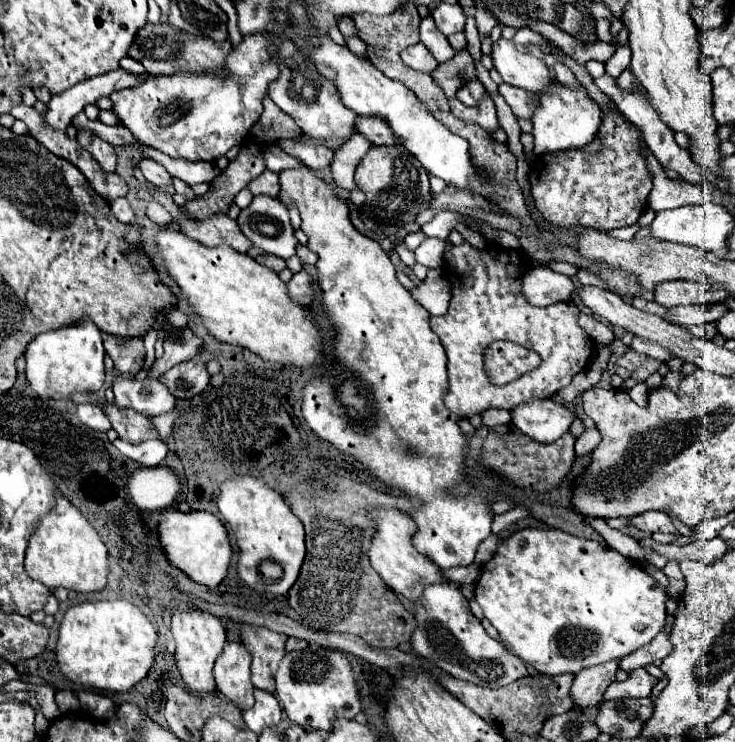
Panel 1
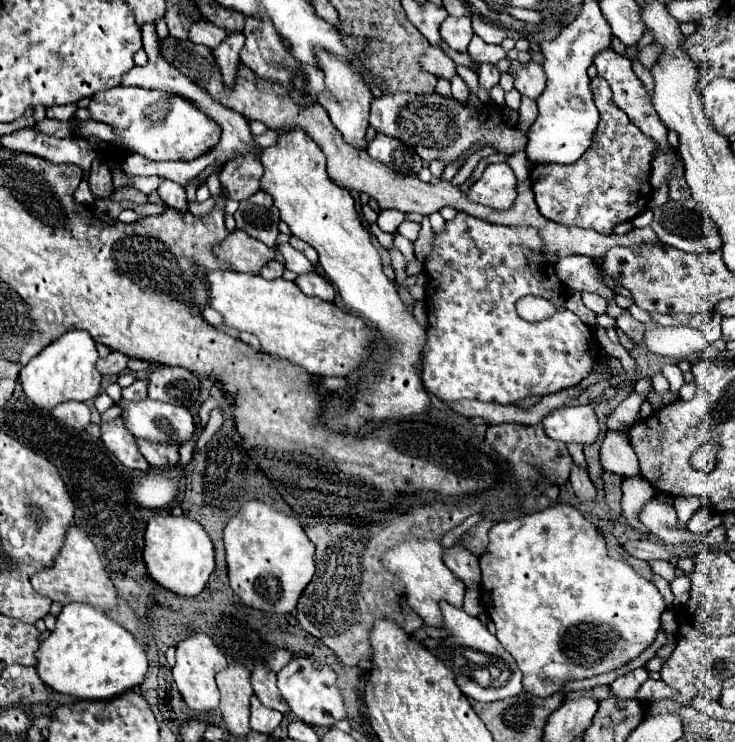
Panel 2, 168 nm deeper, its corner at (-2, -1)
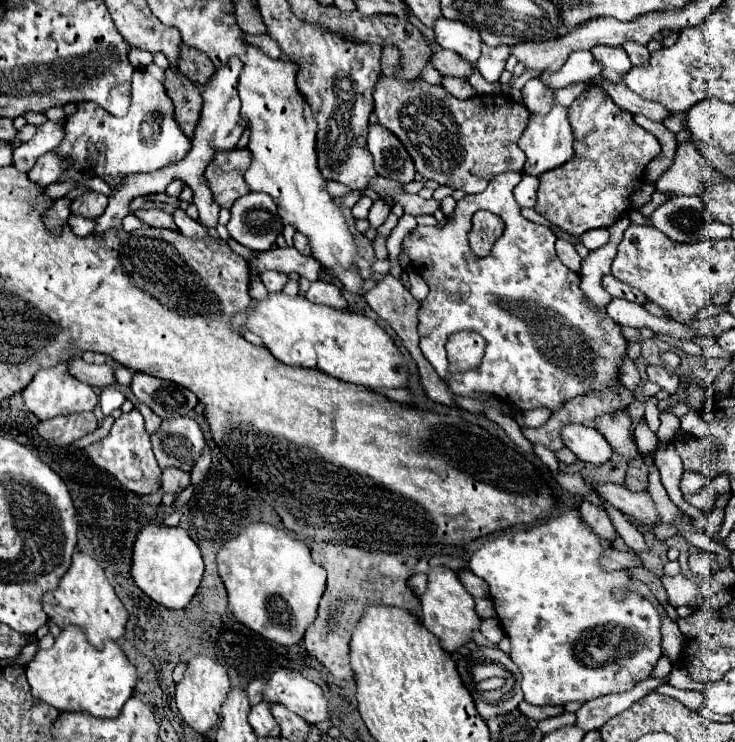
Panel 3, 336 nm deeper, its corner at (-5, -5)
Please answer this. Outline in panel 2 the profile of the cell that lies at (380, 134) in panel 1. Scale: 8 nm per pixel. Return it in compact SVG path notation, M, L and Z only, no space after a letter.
M389 94L379 96L371 102L369 124L385 136L393 136L407 144L419 148L423 162L443 160L447 164L459 160L459 156L471 148L475 142L483 140L487 146L497 148L503 154L515 154L527 144L525 134L519 128L509 128L503 122L501 112L491 106L485 106L481 112L469 110L465 104L459 104L455 98L447 100L445 96L411 96L411 94Z

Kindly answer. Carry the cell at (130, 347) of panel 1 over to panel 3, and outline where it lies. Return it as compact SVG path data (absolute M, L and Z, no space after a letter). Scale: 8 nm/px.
M74 358L68 362L68 374L76 380L90 386L110 386L114 384L114 368L108 364L88 364L82 358Z

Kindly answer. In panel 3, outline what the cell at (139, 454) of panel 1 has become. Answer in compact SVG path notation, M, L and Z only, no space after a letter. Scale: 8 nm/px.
M132 410L128 414L122 414L114 426L110 428L108 436L102 440L90 444L84 448L84 456L98 468L104 470L106 474L114 476L122 488L136 492L136 494L152 494L160 490L160 468L156 464L152 446L150 446L150 434L144 428L144 418L138 410Z

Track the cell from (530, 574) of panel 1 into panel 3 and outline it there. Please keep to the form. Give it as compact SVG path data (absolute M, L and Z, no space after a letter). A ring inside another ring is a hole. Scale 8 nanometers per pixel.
M564 510L540 526L498 534L470 558L470 572L488 582L498 620L512 642L510 658L522 674L524 700L530 704L564 706L568 702L590 702L600 696L626 692L650 678L662 656L660 616L656 608L628 590L630 576L624 570L602 572L598 564L602 550L600 538L582 522L580 512ZM610 588L622 588L626 600L614 600ZM632 640L642 642L636 642L632 648Z

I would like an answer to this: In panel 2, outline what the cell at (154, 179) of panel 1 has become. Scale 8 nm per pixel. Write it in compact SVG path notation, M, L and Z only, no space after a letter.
M161 178L161 184L159 184L157 192L167 206L177 208L181 212L187 212L187 198L185 198L185 190L183 190L181 184L177 184L169 178Z

